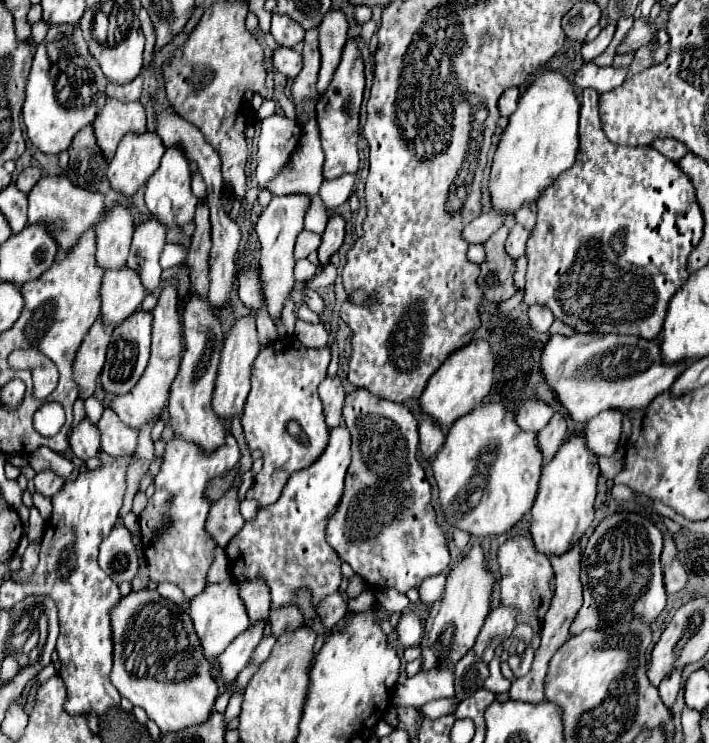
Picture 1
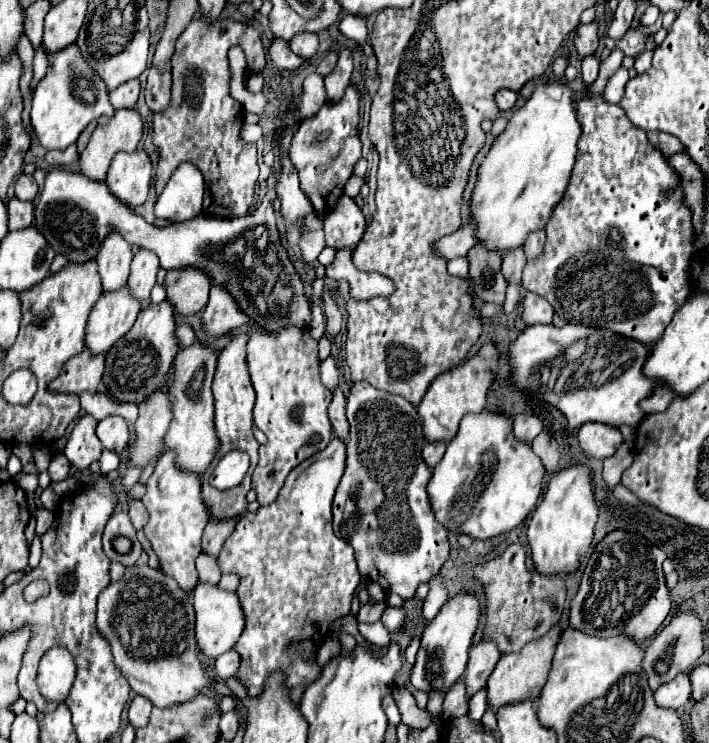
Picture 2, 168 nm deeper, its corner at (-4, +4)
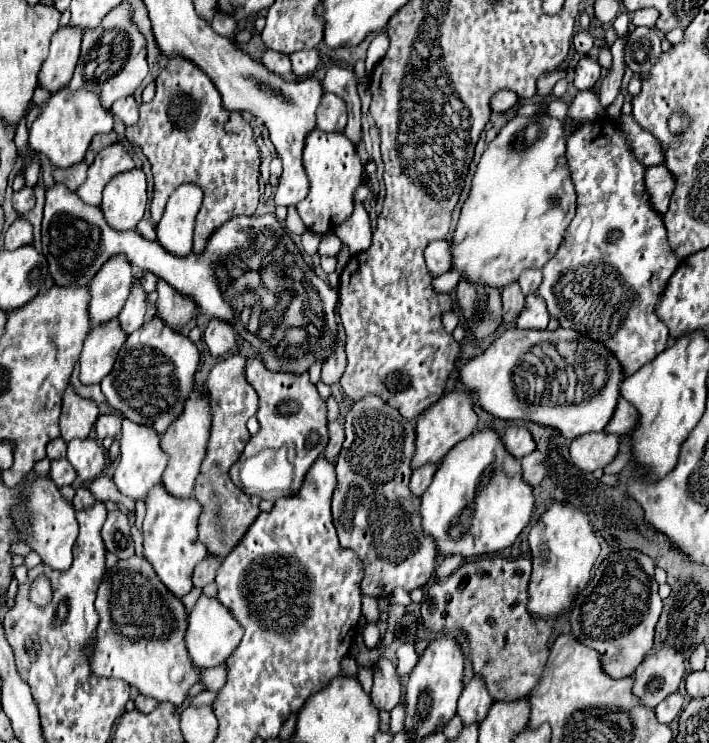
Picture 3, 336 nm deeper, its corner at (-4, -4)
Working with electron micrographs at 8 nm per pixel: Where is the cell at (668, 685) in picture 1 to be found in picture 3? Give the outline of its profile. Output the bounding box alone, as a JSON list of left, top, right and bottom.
[656,692,684,724]

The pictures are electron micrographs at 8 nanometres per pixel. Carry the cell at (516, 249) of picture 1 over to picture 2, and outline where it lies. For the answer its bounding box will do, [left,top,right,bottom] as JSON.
[502,248,526,282]

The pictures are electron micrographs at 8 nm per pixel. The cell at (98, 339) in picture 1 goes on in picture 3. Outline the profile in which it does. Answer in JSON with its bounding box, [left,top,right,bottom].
[60,386,98,442]

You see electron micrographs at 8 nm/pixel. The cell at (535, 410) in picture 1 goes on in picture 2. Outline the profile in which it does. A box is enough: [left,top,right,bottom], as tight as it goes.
[514,414,544,442]

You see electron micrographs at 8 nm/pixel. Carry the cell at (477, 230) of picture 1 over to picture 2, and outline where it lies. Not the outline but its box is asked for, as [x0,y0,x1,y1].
[434,224,478,260]

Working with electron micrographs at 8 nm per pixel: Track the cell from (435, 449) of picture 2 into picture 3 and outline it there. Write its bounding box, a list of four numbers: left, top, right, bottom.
[410,464,438,496]

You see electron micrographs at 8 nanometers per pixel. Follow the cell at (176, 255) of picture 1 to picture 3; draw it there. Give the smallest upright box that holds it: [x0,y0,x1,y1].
[156,184,202,256]

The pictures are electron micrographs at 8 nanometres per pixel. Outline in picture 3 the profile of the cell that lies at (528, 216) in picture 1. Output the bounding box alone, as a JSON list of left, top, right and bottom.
[518,270,542,296]

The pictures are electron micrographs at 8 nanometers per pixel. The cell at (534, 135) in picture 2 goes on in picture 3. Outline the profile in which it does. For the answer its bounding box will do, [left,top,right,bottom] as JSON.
[452,114,576,288]

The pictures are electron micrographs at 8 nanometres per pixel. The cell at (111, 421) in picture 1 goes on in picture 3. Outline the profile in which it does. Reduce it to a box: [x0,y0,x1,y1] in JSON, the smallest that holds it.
[94,414,122,440]

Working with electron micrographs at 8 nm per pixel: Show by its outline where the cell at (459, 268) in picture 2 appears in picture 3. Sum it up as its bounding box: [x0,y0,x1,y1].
[434,270,460,294]

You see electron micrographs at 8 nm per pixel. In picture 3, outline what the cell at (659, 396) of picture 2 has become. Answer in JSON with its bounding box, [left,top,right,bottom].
[606,398,638,436]

